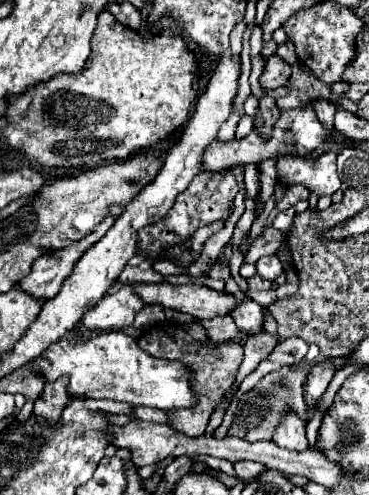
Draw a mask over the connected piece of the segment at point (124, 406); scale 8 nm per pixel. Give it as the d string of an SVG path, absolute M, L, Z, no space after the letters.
M91 398L86 400L86 407L88 407L88 409L92 409L93 411L102 410L107 413L125 415L129 415L131 413L131 409L133 408L131 404L125 402L118 402L110 399L96 400Z

